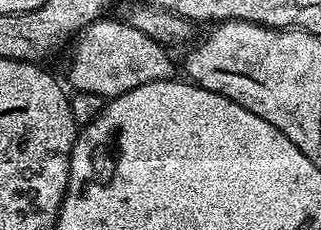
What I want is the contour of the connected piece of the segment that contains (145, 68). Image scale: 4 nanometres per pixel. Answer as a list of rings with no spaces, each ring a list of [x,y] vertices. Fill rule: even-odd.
[[[103,18],[82,29],[72,41],[70,52],[70,84],[74,92],[100,94],[104,98],[123,96],[136,86],[169,80],[175,75],[171,53],[148,34],[140,34],[121,19]]]

